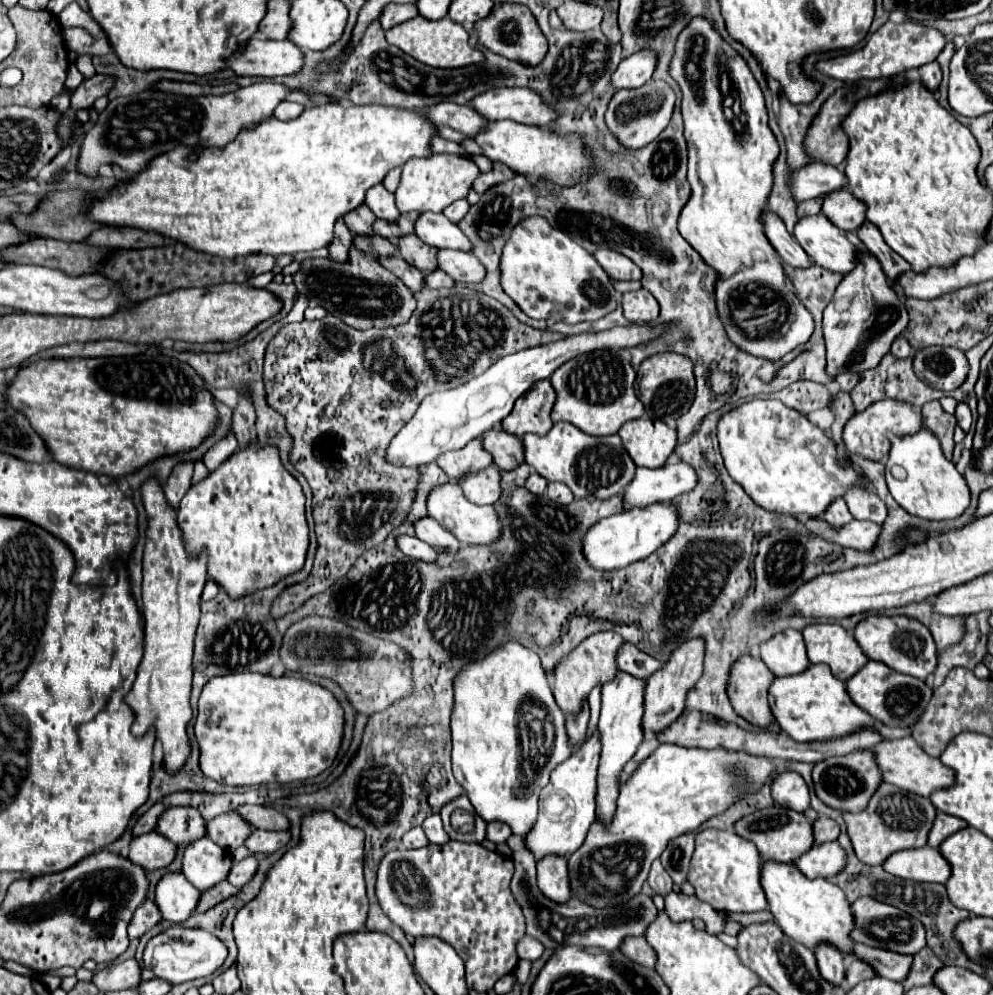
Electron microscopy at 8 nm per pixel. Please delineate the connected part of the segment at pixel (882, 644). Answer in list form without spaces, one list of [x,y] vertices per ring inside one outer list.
[[[885,615],[867,617],[855,627],[855,639],[869,659],[881,661],[899,673],[927,679],[937,669],[935,641],[931,639],[931,633],[927,631],[927,627],[923,627],[915,619],[899,617],[899,615],[895,615],[895,617],[885,617]]]

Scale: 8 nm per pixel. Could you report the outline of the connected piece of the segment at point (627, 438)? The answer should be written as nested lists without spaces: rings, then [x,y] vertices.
[[[649,417],[627,421],[619,429],[623,447],[637,467],[663,467],[677,445],[677,431]]]

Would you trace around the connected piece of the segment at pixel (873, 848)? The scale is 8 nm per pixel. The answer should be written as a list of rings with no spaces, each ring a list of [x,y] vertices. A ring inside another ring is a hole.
[[[881,783],[865,811],[843,813],[843,819],[847,823],[847,833],[851,837],[859,861],[863,861],[865,865],[883,865],[887,857],[893,855],[895,851],[925,847],[931,823],[935,823],[935,815],[937,809],[929,799],[903,791],[895,785]]]

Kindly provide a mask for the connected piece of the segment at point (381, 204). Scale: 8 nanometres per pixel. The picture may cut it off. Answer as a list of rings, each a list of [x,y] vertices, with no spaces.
[[[377,183],[375,187],[371,187],[371,191],[367,191],[365,203],[367,203],[367,207],[369,207],[379,219],[397,221],[397,217],[399,217],[399,211],[397,211],[397,207],[395,207],[395,197],[393,197],[391,191],[387,191],[387,189],[383,187],[383,183]]]

